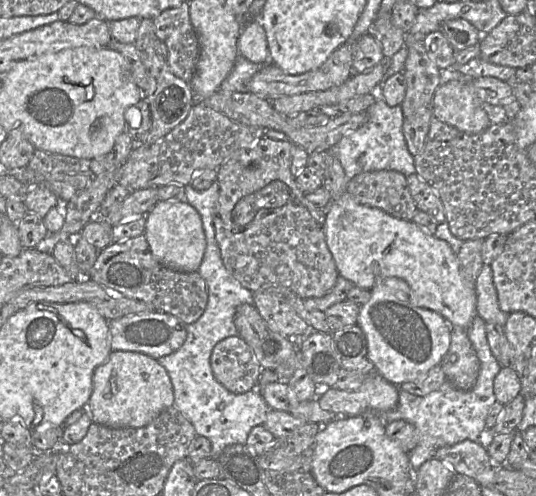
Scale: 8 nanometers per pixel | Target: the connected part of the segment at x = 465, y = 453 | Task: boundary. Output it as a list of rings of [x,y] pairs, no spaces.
[[[469,439],[439,448],[434,457],[447,464],[455,473],[474,479],[479,473],[491,468],[487,449]]]

